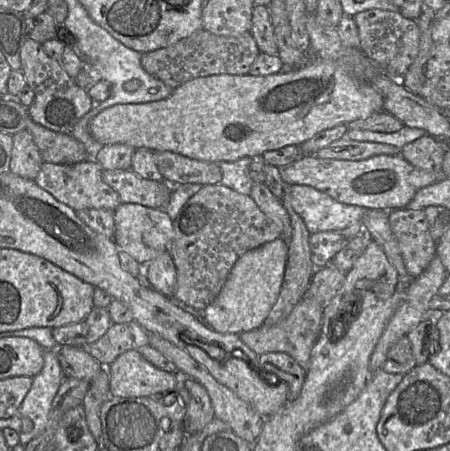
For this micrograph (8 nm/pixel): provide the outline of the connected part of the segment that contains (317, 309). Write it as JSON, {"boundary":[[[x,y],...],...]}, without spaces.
{"boundary":[[[305,293],[285,319],[272,326],[261,326],[258,329],[243,332],[239,336],[258,355],[284,352],[293,357],[306,370],[309,366],[312,348],[321,332],[322,320],[323,305],[307,297]]]}

